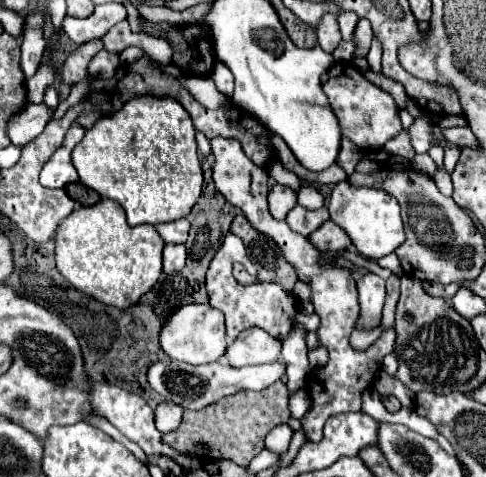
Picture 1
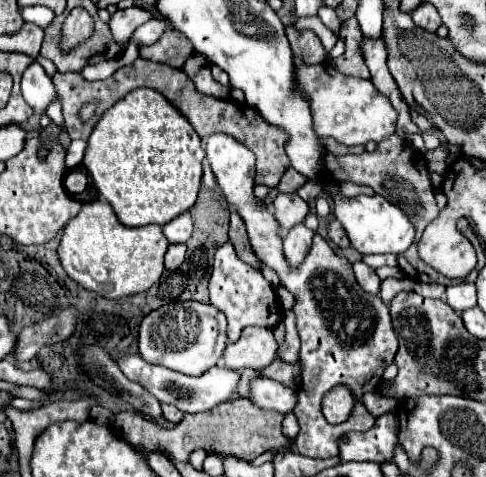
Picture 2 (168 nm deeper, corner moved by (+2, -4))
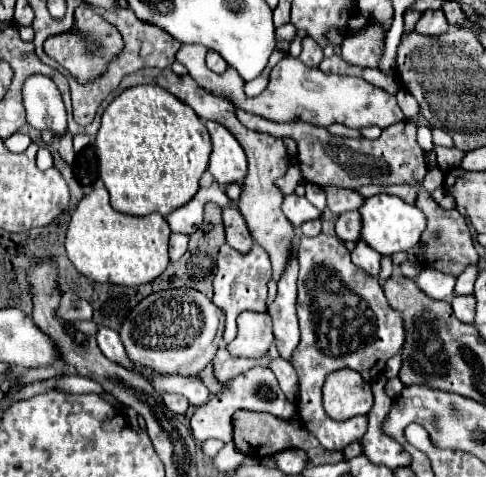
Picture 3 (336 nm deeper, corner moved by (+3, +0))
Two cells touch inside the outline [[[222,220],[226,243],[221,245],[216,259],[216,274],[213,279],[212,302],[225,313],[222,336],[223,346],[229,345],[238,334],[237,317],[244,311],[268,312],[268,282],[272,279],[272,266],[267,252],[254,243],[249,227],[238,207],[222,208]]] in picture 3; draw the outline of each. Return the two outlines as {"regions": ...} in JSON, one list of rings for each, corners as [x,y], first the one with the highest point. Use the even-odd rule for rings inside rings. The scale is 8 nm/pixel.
{"regions":[[[[238,207],[222,208],[222,220],[226,243],[232,246],[234,250],[242,252],[242,254],[251,251],[254,240]]],[[[227,243],[221,245],[216,259],[216,274],[213,279],[212,302],[225,313],[225,326],[222,336],[223,346],[229,345],[238,334],[237,317],[244,311],[268,312],[268,282],[272,279],[272,266],[267,252],[254,243],[251,251],[242,254]]]]}

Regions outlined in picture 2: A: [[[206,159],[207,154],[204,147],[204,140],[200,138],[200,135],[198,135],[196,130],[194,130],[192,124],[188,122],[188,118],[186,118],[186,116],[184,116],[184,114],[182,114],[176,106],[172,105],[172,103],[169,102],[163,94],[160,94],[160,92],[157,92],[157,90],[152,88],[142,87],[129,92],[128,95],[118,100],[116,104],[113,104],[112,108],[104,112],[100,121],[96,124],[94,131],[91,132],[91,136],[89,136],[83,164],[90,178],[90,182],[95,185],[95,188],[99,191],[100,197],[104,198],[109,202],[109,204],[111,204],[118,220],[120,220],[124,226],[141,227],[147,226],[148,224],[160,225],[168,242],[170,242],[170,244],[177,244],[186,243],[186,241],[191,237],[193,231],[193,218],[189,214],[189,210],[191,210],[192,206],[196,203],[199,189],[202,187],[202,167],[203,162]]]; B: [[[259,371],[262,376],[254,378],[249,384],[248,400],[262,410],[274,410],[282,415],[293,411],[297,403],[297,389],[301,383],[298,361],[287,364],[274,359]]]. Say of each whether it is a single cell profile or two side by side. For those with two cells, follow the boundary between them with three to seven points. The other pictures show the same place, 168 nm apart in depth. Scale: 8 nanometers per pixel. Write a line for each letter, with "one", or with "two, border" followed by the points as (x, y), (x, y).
A: two, border (188, 213), (182, 212), (161, 226)
B: two, border (261, 376), (272, 377), (296, 391)

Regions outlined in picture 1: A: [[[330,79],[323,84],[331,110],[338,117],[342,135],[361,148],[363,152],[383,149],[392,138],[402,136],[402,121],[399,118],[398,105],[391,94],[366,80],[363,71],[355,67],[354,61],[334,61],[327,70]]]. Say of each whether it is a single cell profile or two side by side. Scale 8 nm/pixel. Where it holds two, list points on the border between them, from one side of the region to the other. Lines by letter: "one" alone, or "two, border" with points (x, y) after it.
A: one

